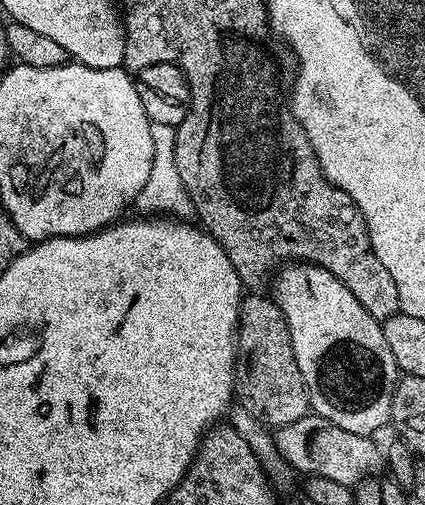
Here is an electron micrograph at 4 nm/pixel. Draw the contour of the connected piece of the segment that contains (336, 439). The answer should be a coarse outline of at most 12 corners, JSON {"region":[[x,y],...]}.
{"region":[[315,414],[275,429],[279,459],[355,486],[383,473],[372,436]]}

